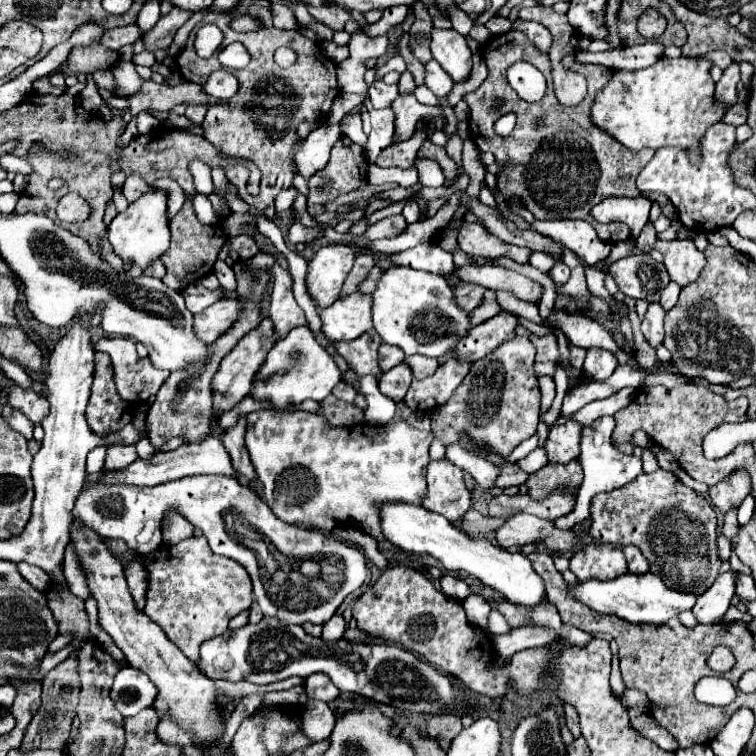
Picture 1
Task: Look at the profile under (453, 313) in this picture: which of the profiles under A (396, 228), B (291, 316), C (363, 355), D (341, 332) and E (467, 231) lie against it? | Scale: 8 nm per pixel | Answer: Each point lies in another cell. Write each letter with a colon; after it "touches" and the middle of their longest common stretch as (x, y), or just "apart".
A: apart
B: apart
C: touches (378, 334)
D: touches (371, 311)
E: apart

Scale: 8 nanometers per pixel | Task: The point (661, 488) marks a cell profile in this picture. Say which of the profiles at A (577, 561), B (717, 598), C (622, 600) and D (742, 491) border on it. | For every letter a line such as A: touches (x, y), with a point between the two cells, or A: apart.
A: touches (607, 543)
B: touches (709, 587)
C: touches (669, 587)
D: touches (711, 503)

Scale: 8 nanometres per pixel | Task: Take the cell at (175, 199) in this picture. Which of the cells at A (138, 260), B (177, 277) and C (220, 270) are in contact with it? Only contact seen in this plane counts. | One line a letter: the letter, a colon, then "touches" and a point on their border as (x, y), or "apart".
A: touches (166, 203)
B: touches (179, 209)
C: apart

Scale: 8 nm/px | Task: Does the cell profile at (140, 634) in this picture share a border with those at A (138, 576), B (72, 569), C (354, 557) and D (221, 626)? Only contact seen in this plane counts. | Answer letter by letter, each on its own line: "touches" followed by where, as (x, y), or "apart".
A: touches (130, 591)
B: touches (80, 566)
C: touches (92, 530)
D: touches (167, 637)

